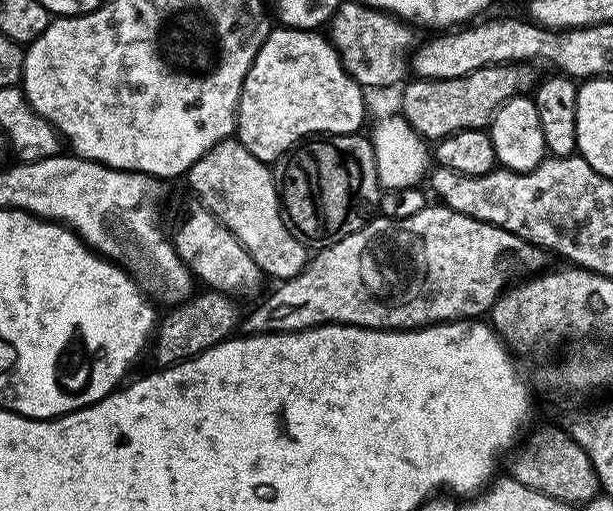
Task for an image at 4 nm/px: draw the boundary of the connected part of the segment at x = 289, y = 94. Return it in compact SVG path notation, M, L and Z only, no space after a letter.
M273 27L263 47L259 47L251 63L251 71L247 71L247 79L243 79L235 137L243 147L247 147L247 151L251 151L251 155L255 155L255 159L272 163L302 139L314 135L358 132L365 121L365 96L367 93L363 86L347 75L328 36L311 29Z

